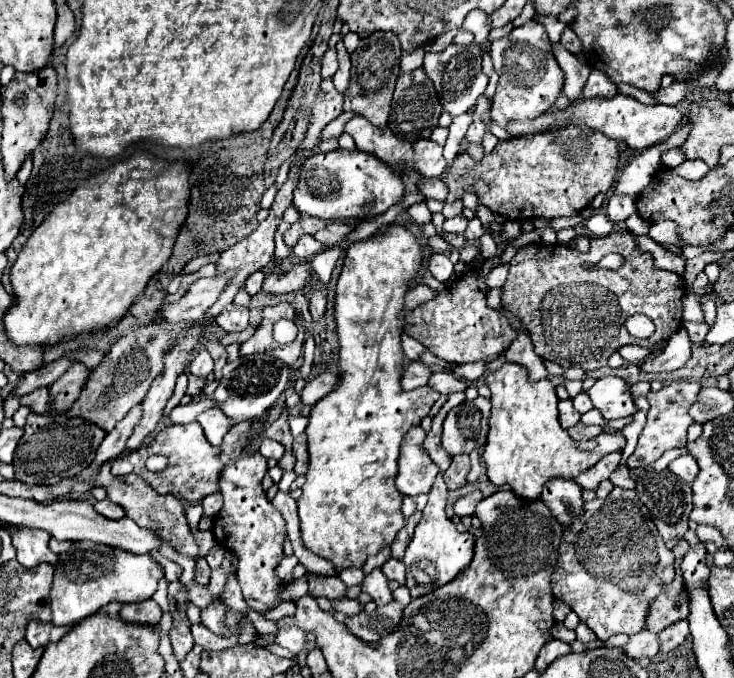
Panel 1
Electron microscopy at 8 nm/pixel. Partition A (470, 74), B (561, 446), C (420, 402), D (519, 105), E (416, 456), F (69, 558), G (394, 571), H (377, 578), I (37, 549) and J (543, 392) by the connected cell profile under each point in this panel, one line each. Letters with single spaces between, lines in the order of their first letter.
A
B J
C
D
E
F
G
H
I

